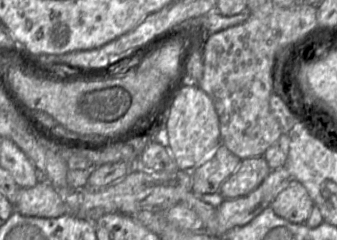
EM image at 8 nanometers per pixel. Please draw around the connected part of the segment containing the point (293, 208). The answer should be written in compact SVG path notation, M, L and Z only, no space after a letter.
M292 179L270 204L273 211L292 223L303 224L308 219L314 202L299 181Z

